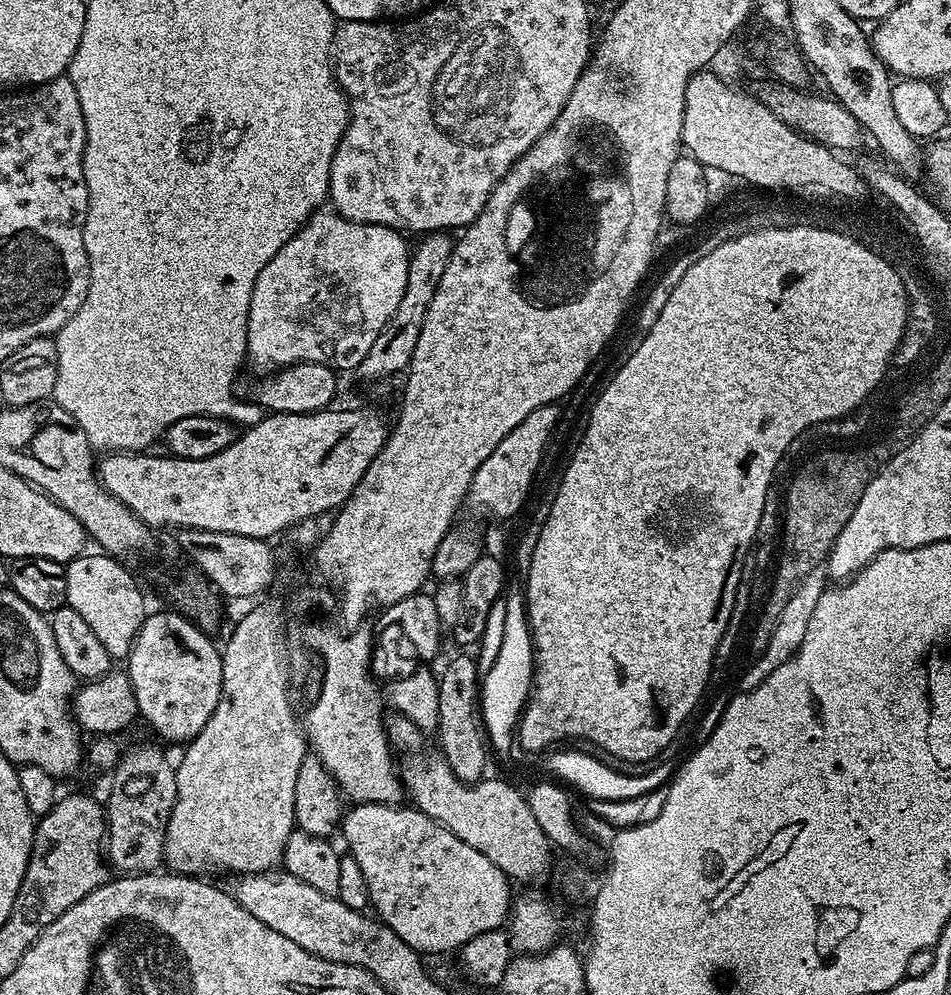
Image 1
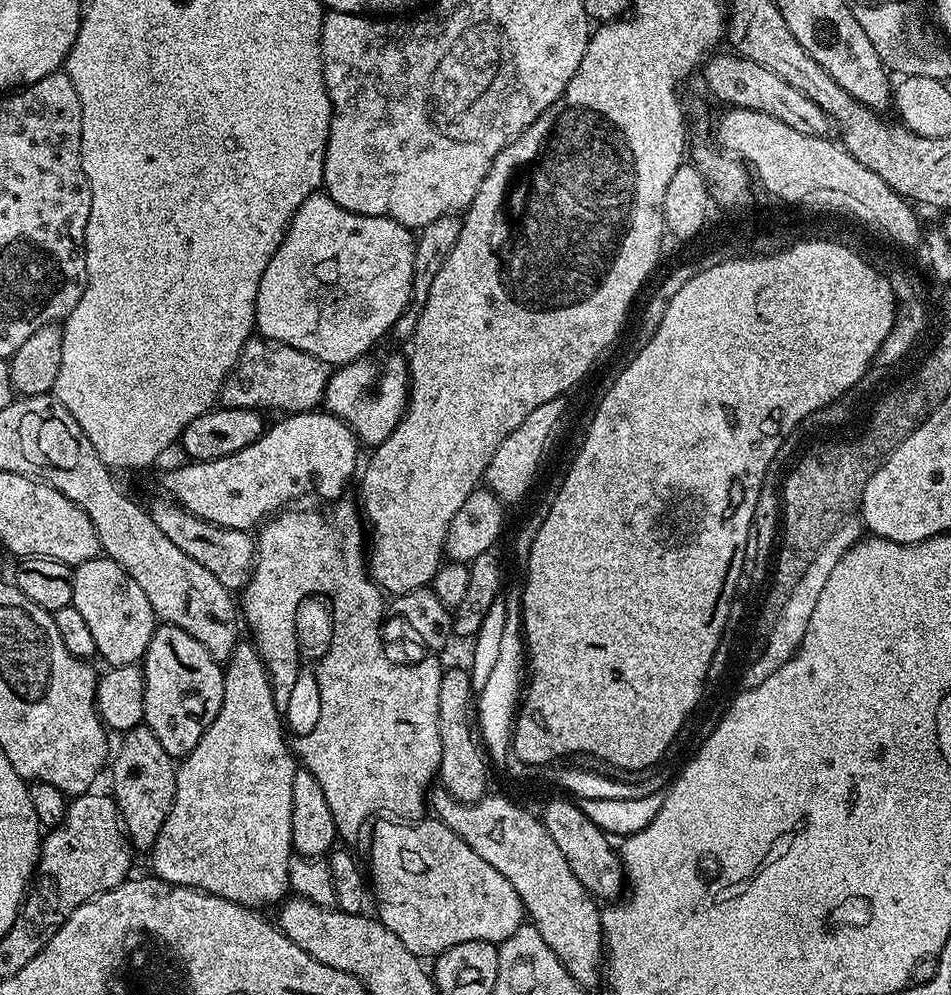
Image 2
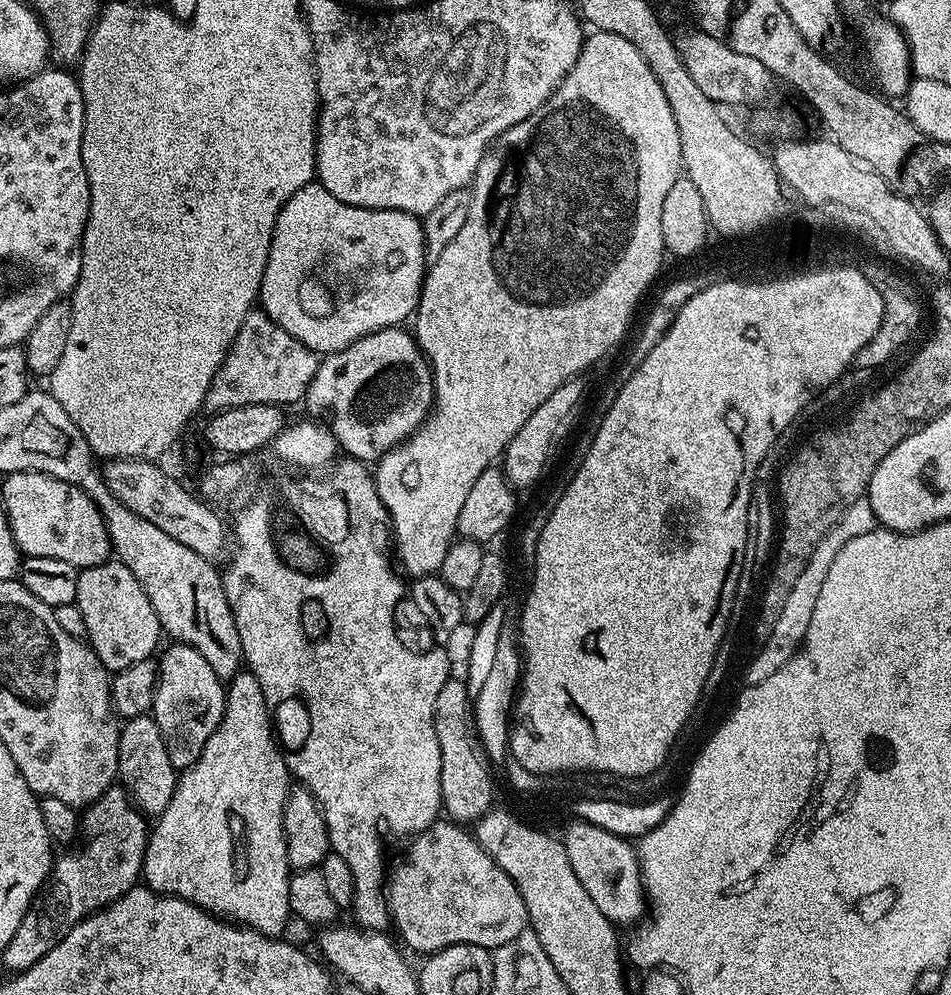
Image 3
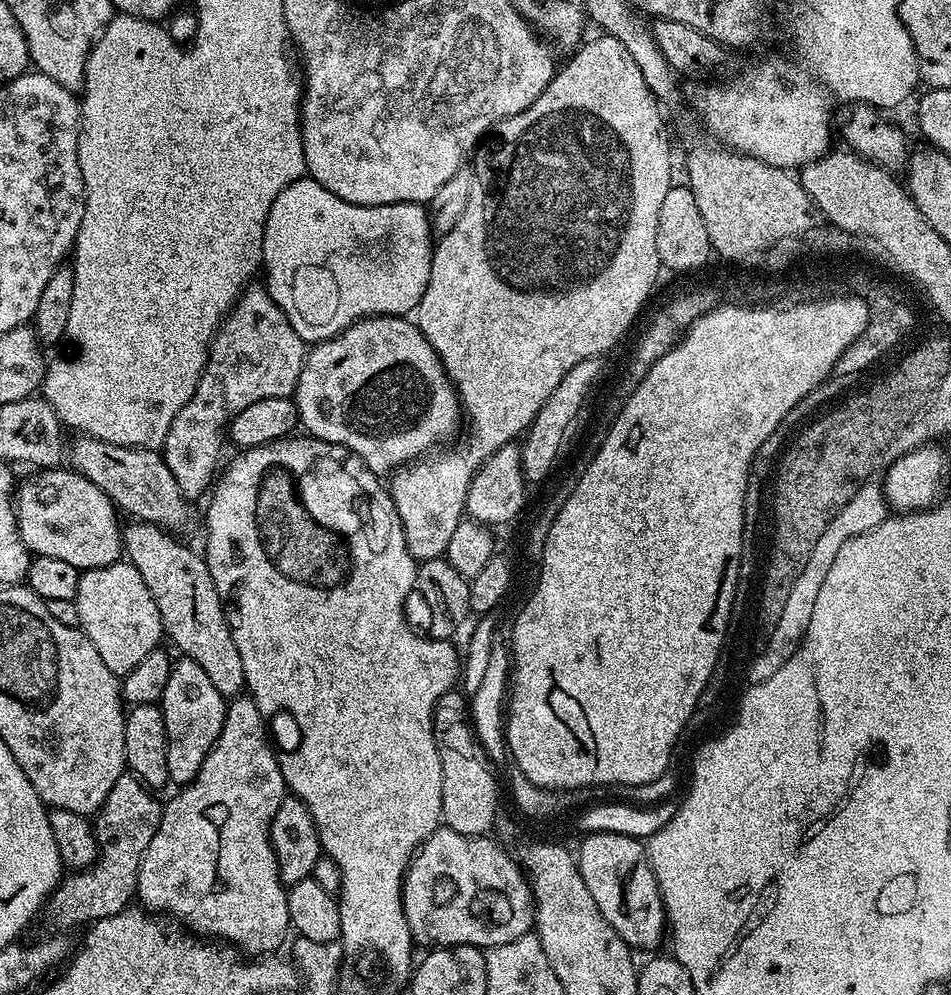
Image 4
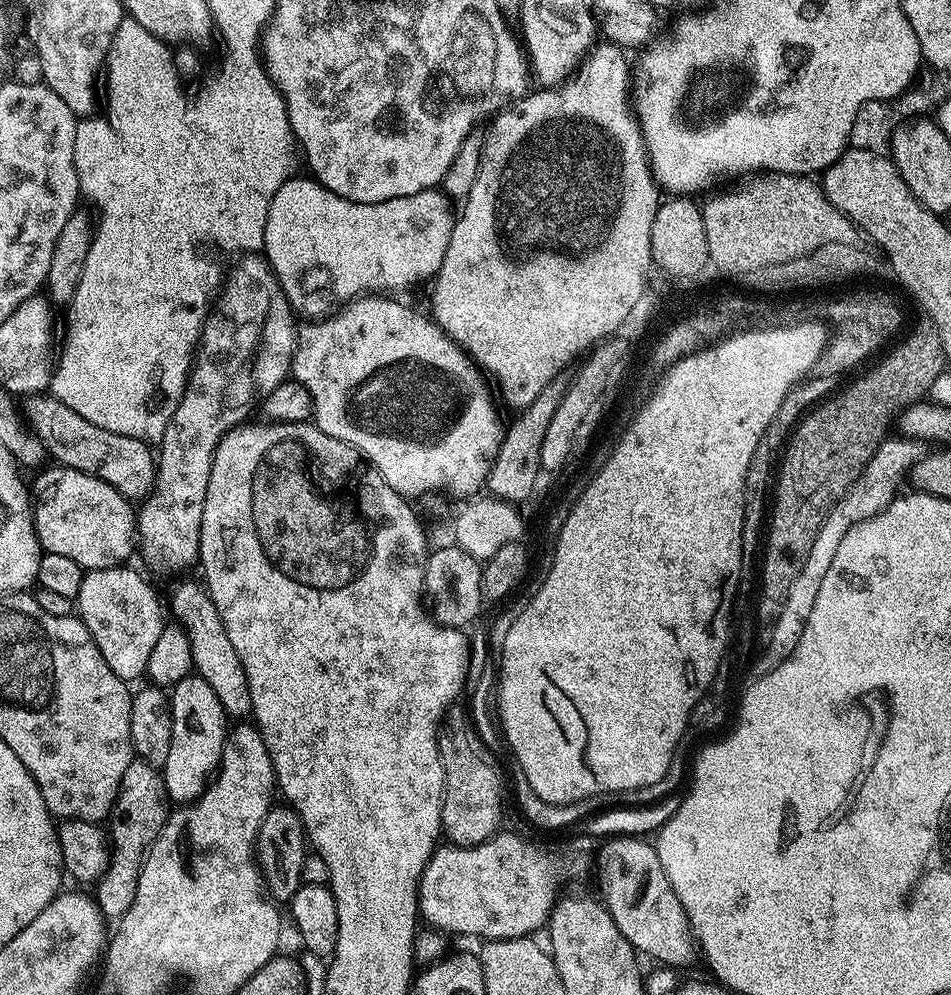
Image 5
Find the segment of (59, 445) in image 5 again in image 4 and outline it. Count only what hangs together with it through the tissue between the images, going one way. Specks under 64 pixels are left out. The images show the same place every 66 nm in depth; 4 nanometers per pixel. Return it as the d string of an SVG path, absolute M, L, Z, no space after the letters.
M83 434L77 435L75 439L70 444L71 467L90 482L94 482L94 486L101 488L125 517L128 515L128 518L136 522L156 524L159 528L176 534L192 532L196 524L198 528L197 505L187 500L182 490L178 490L178 482L174 482L174 474L170 474L170 466L166 466L159 451L114 446L114 442L102 442L98 438Z

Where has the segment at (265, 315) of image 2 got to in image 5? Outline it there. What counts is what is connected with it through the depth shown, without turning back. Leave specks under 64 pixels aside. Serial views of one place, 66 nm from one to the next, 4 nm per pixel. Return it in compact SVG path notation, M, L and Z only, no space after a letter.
M303 175L278 186L266 214L262 249L297 317L320 322L359 297L400 294L396 292L435 277L454 223L454 211L443 191L427 188L418 194L363 204L342 198Z

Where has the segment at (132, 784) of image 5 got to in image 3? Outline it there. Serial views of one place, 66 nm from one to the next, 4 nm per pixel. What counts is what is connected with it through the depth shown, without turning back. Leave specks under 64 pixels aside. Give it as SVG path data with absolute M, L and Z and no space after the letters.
M123 787L106 789L94 803L83 809L80 852L68 850L65 856L55 857L44 887L36 893L14 938L10 938L2 950L9 973L19 974L34 966L34 962L47 954L53 944L62 939L77 922L137 887L144 870L144 851L148 845L149 831L149 821Z

